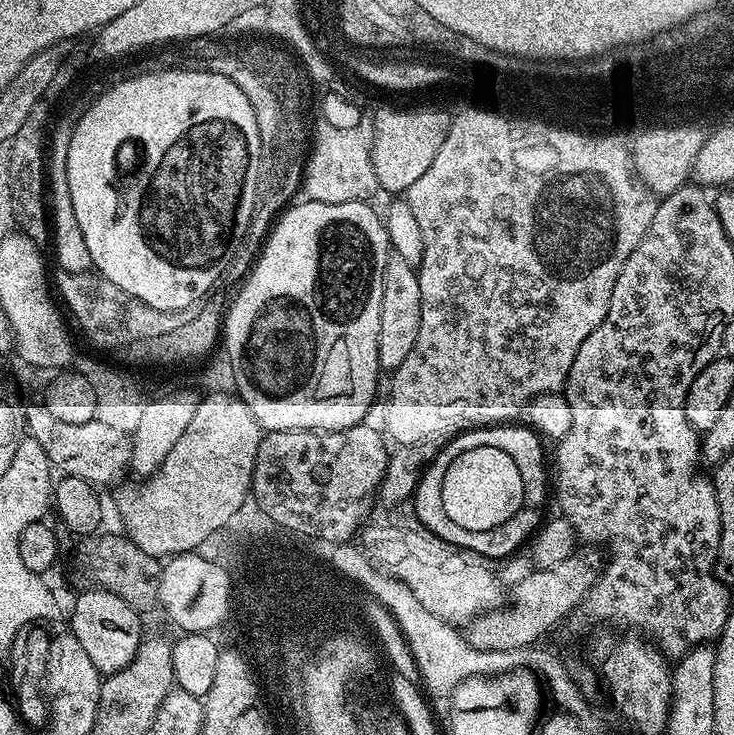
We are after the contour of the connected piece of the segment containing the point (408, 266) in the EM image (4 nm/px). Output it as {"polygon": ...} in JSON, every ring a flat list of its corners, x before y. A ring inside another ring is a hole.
{"polygon":[[389,251,386,270,382,270,382,318,378,322,378,362,385,373,395,372,402,362,406,362,414,342,418,342,418,322,422,322,422,290,418,290,417,269,402,254]]}

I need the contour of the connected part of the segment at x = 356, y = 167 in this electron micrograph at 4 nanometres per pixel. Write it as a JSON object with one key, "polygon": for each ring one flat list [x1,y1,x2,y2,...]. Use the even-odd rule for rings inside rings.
{"polygon":[[362,118,356,126,339,129,324,119,314,124,314,139,310,144,308,162,304,165,302,192,307,199,318,202,371,201,378,192,372,165,372,121]]}

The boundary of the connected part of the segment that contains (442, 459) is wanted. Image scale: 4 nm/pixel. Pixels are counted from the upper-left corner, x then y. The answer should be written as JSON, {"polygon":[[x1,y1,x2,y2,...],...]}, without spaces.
{"polygon":[[505,422,495,426,469,428,468,431,451,437,437,451,436,456,432,460,431,467,433,469,437,468,437,470,446,469,450,466,450,462,454,462,454,458,458,458,458,454,466,454,466,450,470,450,474,446,494,446,498,450,503,450,505,454,510,454,510,458,514,458,514,466,518,466,518,475,522,478,525,505,533,510,539,509,539,504,547,496,549,499,550,496,550,468,548,472,547,466,544,465,545,441,535,428,521,424,520,422]]}

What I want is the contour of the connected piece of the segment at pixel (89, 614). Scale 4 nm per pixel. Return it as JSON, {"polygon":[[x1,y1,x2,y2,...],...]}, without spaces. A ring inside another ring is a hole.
{"polygon":[[89,587,81,592,72,608,70,631,76,635,78,642,82,642,90,662,94,662,100,673,111,674,122,670,134,658,140,645,141,613,127,605,118,594,106,589]]}

